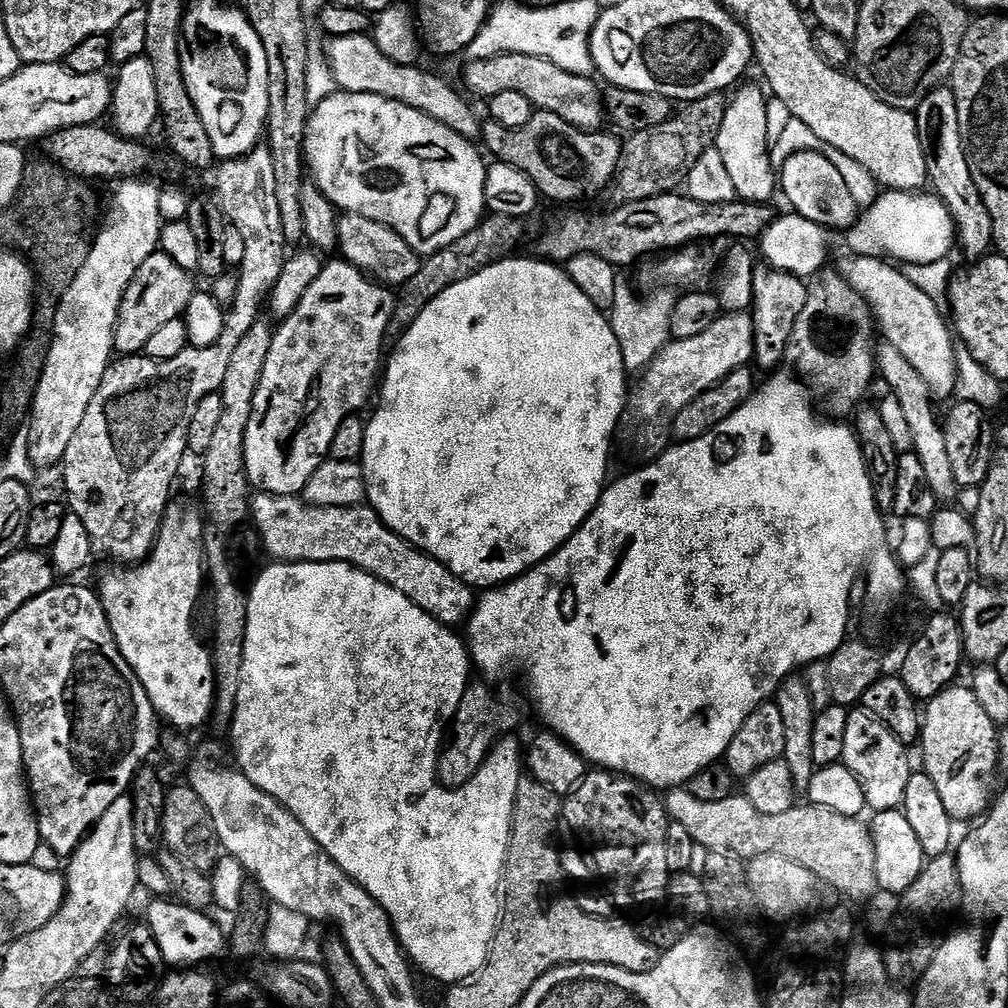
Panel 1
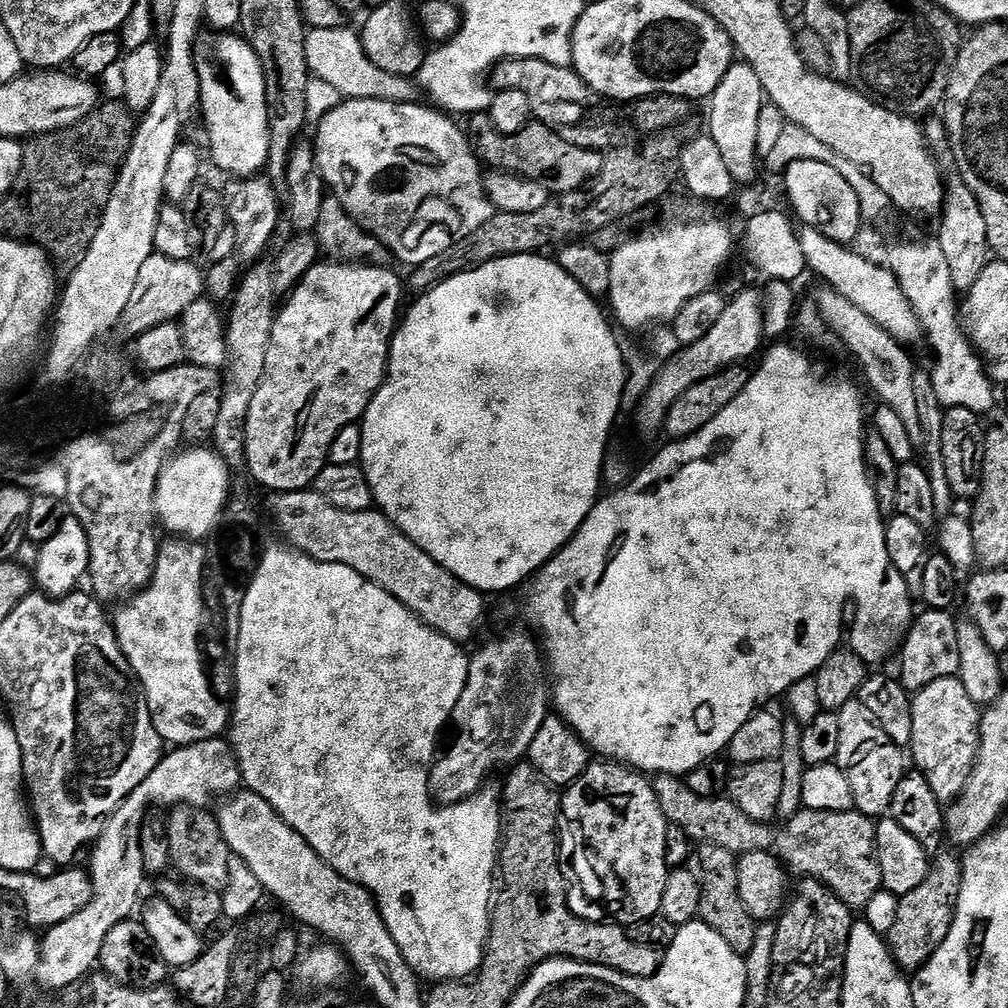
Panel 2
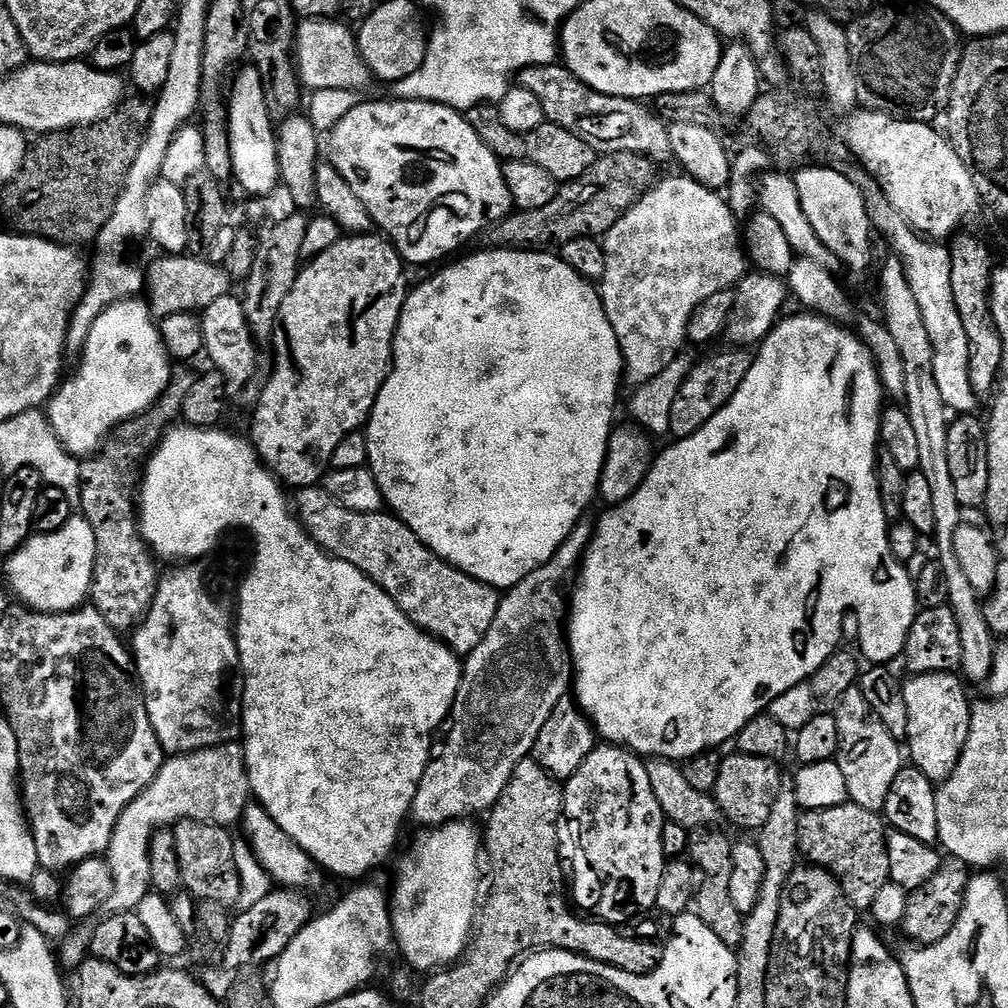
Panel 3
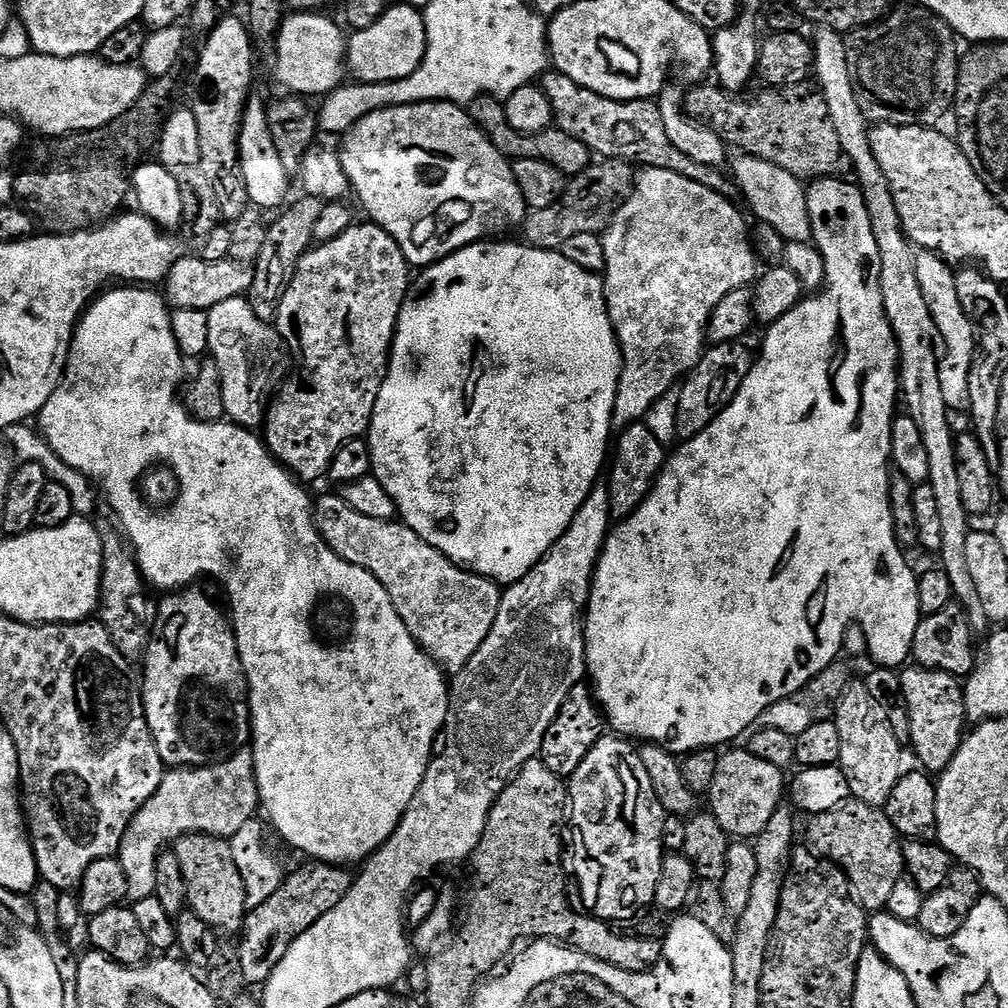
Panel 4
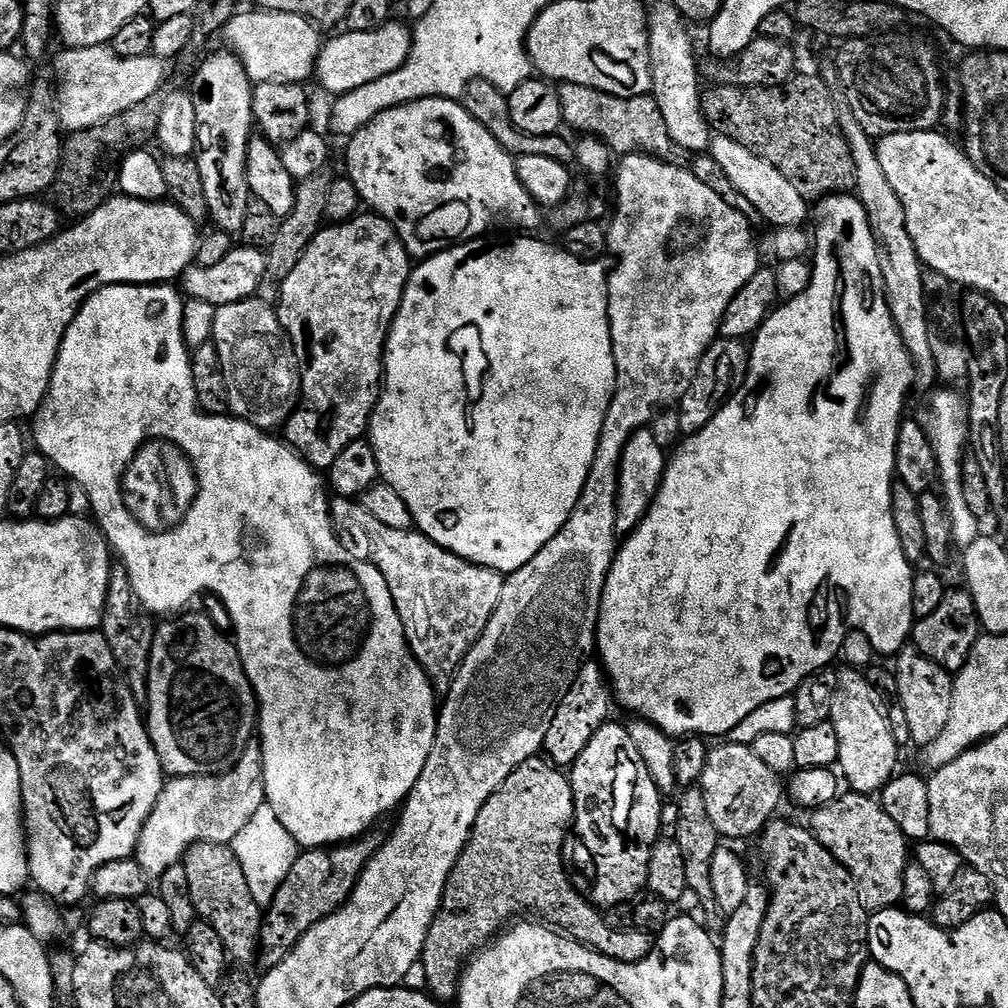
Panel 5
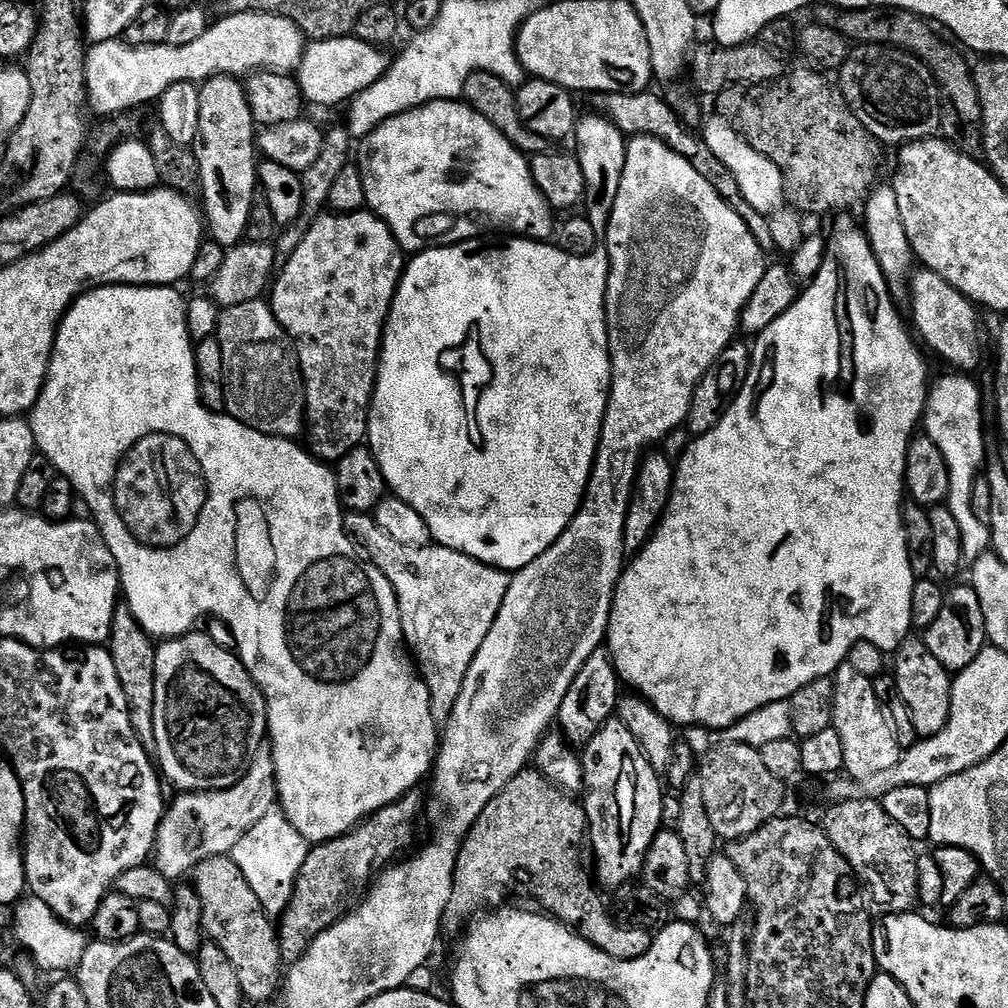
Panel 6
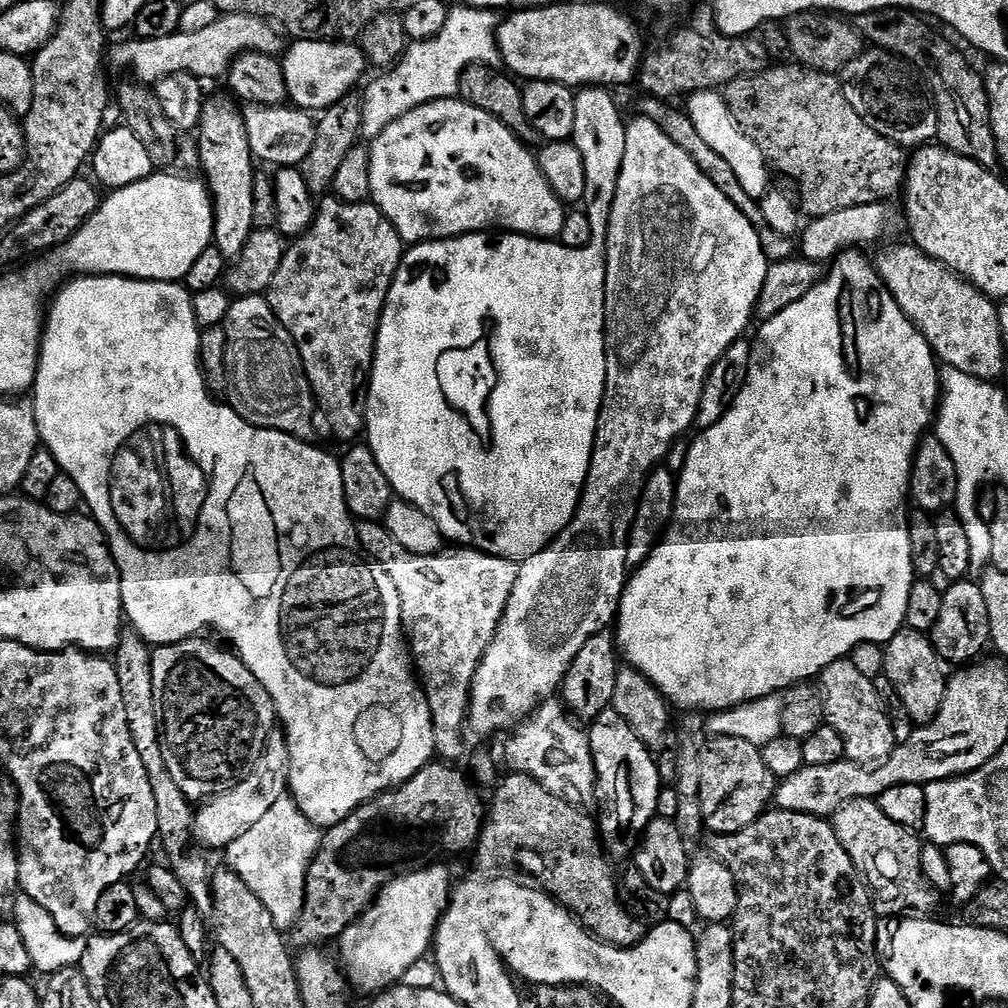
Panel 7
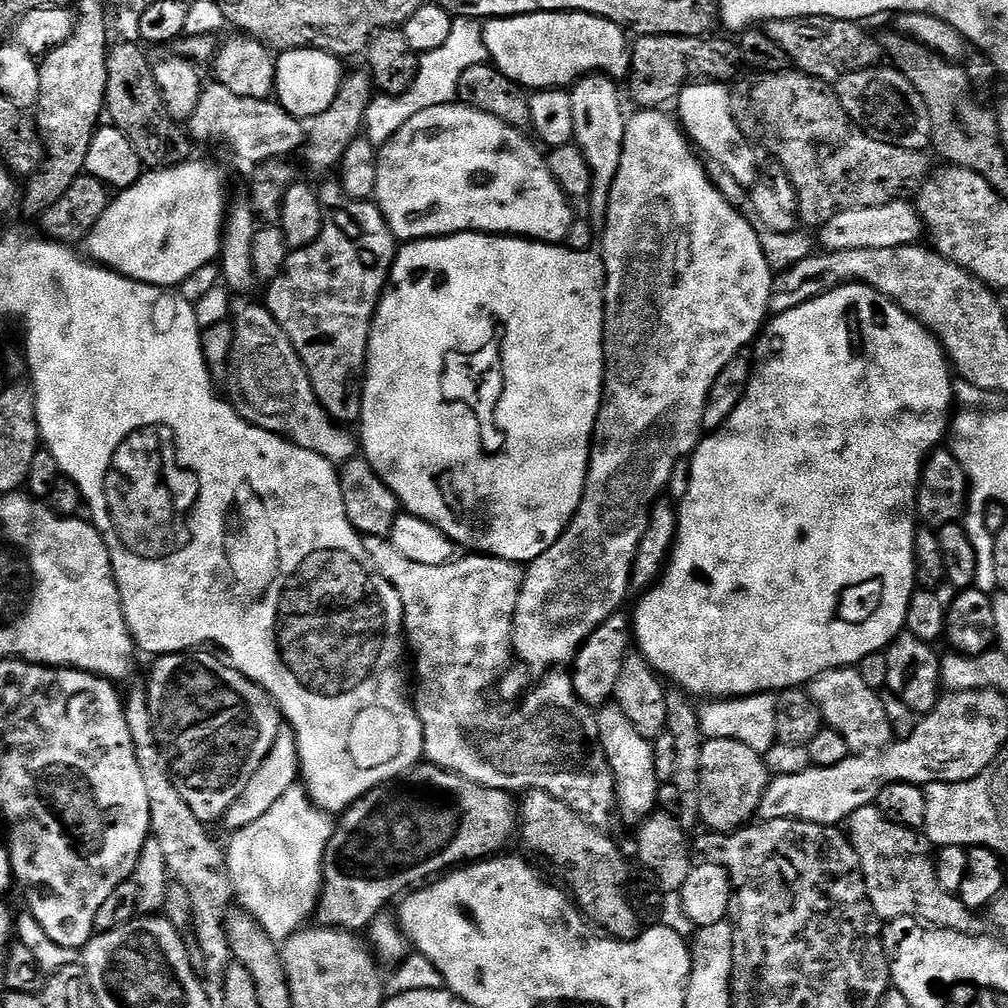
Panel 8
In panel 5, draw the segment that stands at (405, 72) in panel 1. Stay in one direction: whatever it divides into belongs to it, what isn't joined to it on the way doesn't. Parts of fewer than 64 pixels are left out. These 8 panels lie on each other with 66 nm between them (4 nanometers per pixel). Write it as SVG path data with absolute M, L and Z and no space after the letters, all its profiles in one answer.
M241 11L222 33L223 39L232 43L231 51L242 62L246 74L256 84L304 84L311 76L313 79L322 49L321 29L298 14L255 11Z

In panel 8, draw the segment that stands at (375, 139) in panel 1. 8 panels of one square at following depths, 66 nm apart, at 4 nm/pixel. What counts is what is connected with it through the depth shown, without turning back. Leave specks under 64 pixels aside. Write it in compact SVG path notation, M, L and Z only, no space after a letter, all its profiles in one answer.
M459 102L443 104L442 106L430 106L430 110L422 110L414 114L404 123L385 144L379 145L376 162L378 164L378 180L376 182L376 194L374 203L384 215L384 221L392 235L400 242L411 242L413 240L431 240L438 236L454 236L457 232L483 232L485 234L507 234L517 238L538 240L546 244L559 245L567 241L568 231L574 219L573 201L554 182L554 174L550 174L545 153L531 139L527 140L525 133L519 128L512 128L506 122L494 118L477 108L469 108L468 105Z

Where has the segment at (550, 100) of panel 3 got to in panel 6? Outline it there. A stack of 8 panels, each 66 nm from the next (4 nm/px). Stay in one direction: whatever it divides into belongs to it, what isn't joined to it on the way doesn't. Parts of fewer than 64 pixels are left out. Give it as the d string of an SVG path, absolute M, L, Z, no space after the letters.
M652 90L638 94L598 92L591 97L591 100L593 106L596 107L593 109L599 115L607 118L625 137L653 136L666 146L670 146L670 150L674 150L674 154L680 154L682 158L686 158L686 162L690 162L690 166L694 166L694 170L698 170L698 174L702 174L702 178L706 178L706 182L710 182L710 186L714 186L714 190L718 190L721 198L740 215L742 222L746 222L750 234L754 234L761 250L766 254L775 253L776 247L774 238L770 235L769 217L754 210L754 206L750 206L750 202L746 202L746 198L742 198L742 190L738 190L738 182L734 182L734 174L730 174L730 170L726 170L726 166L722 166L722 162L718 162L718 157L710 150L710 146L706 146L706 142L699 135L694 136L691 133L693 131L684 124L681 115L677 111L675 113L662 97L655 96L654 92Z

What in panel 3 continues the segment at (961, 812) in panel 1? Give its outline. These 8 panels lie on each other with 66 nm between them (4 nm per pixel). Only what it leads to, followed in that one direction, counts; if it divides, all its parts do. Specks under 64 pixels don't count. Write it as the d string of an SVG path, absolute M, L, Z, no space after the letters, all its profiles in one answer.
M951 672L912 676L903 681L903 686L910 718L907 755L908 752L912 755L911 763L922 774L926 774L926 778L933 782L946 781L958 766L970 734L972 704L968 700L969 689L959 675Z

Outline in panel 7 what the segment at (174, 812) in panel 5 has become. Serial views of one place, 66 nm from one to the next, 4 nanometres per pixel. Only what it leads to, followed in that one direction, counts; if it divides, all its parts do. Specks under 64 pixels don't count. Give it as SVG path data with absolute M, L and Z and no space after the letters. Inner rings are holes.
M273 730L264 747L264 755L258 757L254 770L249 771L240 783L221 796L201 803L195 809L192 821L192 838L201 849L227 850L250 826L255 826L268 813L270 806L288 792L288 739L283 731ZM204 847L204 848L203 848Z

